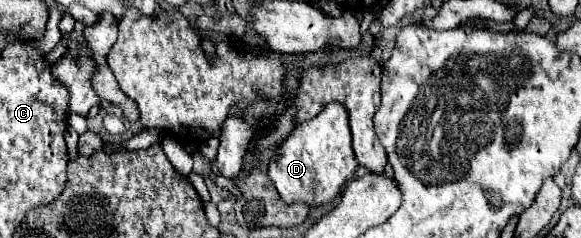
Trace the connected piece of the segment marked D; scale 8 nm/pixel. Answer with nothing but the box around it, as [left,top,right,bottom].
[268,104,358,206]

